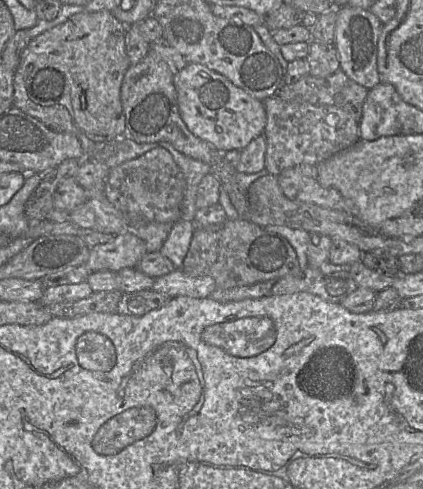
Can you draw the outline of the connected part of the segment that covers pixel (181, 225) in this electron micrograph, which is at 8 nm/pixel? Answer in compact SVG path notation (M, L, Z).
M179 219L173 224L166 241L159 250L173 263L175 269L180 269L183 265L195 228L194 220Z

